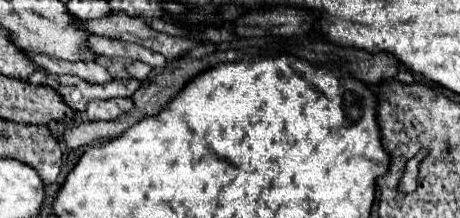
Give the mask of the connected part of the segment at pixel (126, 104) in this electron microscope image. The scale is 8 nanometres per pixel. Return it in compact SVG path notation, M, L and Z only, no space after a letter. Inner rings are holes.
M109 98L109 100L91 100L87 104L87 118L89 120L115 120L117 116L129 112L133 108L131 98Z

